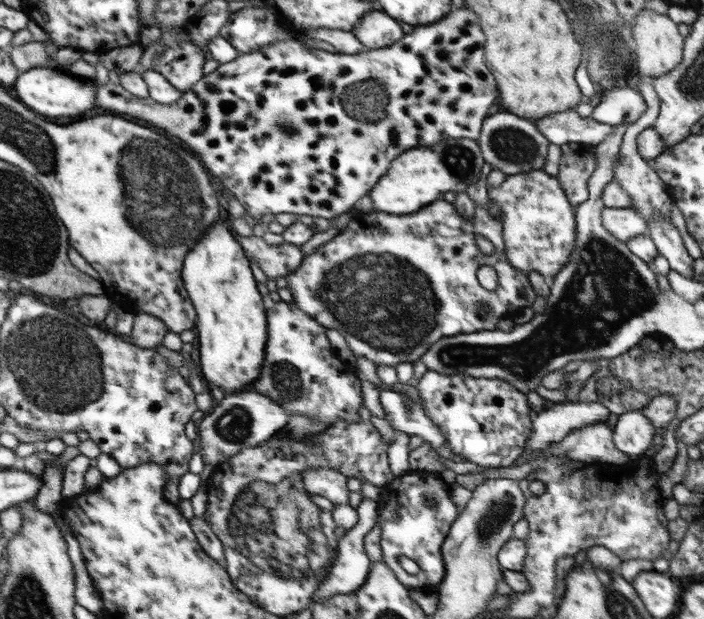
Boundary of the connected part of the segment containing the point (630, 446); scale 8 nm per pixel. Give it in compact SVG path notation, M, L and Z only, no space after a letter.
M642 410L628 411L614 418L614 446L629 458L649 454L653 440L658 437L654 423Z

